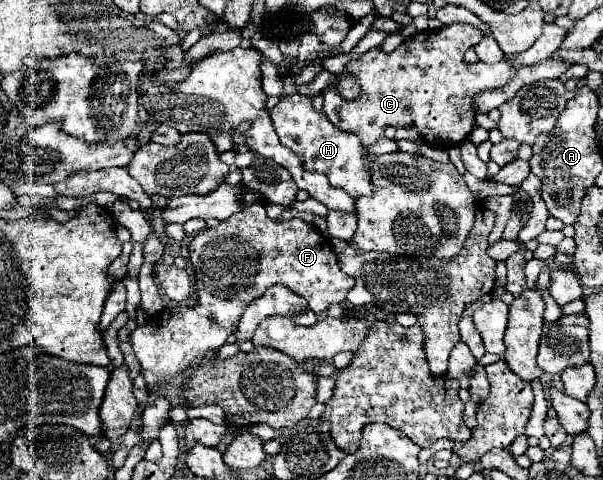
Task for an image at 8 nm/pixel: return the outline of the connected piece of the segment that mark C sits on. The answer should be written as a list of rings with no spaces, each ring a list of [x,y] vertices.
[[[451,23],[437,31],[419,31],[391,53],[385,53],[381,45],[377,45],[359,55],[359,59],[351,59],[343,71],[357,79],[361,87],[359,99],[347,101],[329,85],[323,91],[323,111],[335,127],[355,133],[363,145],[371,145],[383,137],[385,127],[415,127],[427,143],[439,139],[447,145],[459,145],[475,125],[473,97],[485,89],[503,89],[515,75],[509,63],[485,65],[477,61],[471,67],[465,65],[465,51],[475,47],[481,37],[483,33],[469,23]]]

